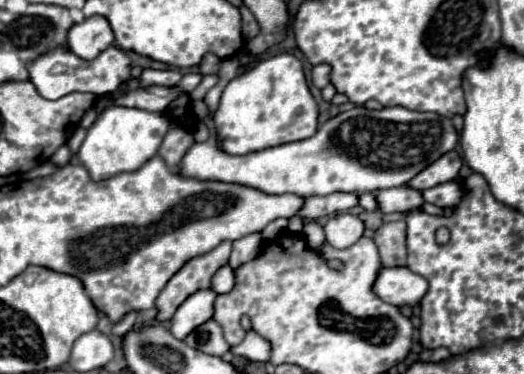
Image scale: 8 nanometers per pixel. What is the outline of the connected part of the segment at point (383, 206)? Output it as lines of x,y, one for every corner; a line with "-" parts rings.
406,185
396,189
376,191
376,199
382,213
410,213
410,211
420,211
424,205
422,193

